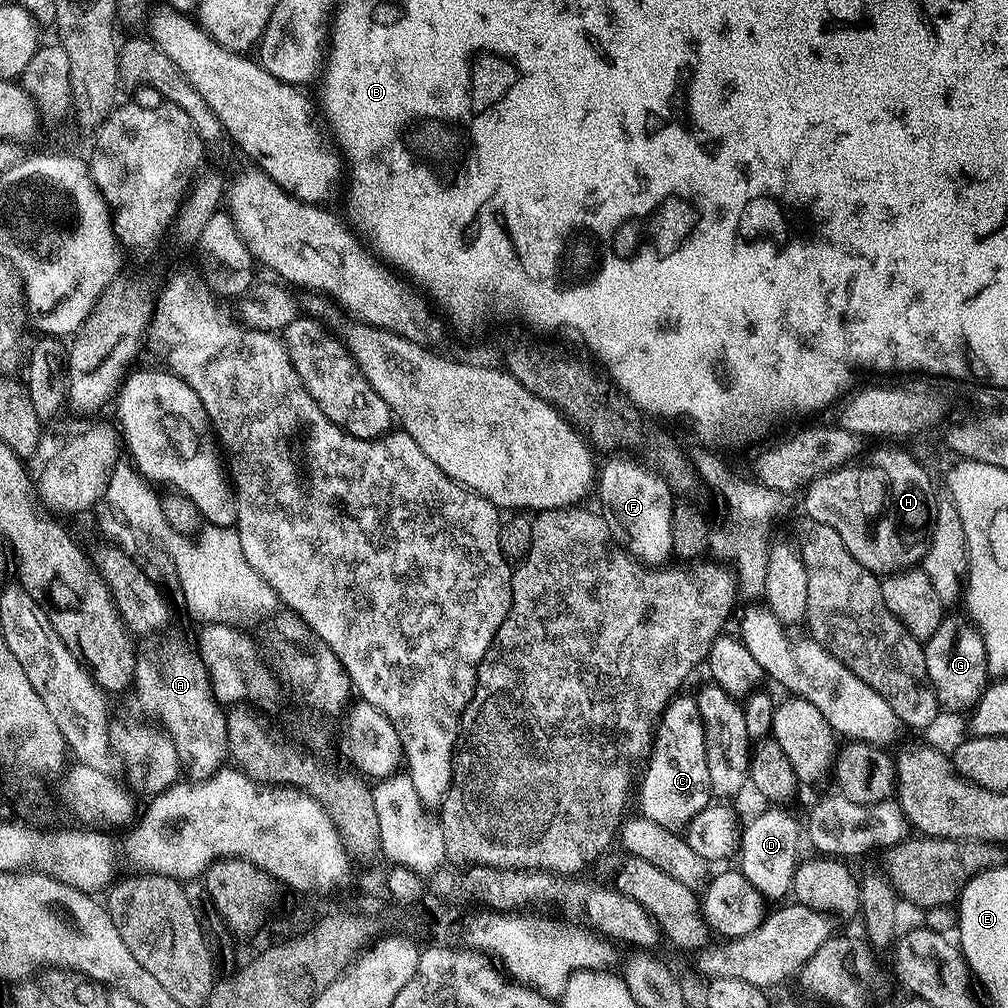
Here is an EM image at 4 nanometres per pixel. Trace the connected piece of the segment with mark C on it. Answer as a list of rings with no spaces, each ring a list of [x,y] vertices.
[[[680,694],[675,697],[665,708],[663,716],[658,721],[658,727],[654,732],[654,739],[647,757],[648,769],[644,772],[644,781],[639,781],[640,808],[639,811],[650,822],[658,822],[671,832],[680,832],[688,827],[691,820],[698,815],[710,803],[710,774],[706,770],[706,754],[704,753],[704,723],[698,714],[695,695],[684,696]]]

